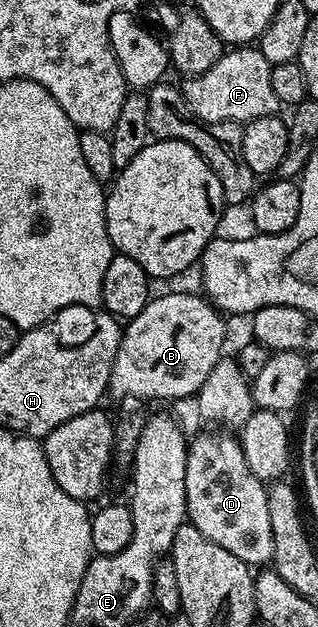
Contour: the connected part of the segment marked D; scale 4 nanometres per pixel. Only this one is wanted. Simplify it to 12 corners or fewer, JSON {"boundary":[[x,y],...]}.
{"boundary":[[226,430],[189,441],[186,518],[245,564],[274,559],[268,488]]}

